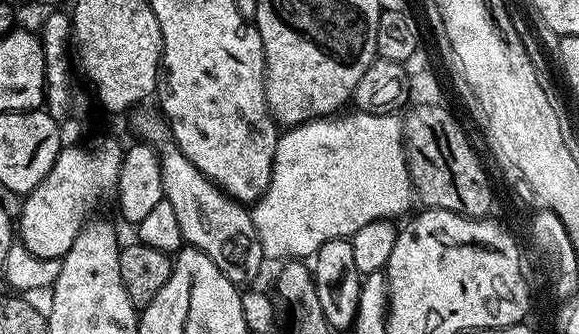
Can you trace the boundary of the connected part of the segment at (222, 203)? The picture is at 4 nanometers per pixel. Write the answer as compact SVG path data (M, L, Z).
M153 111L138 118L136 129L144 136L141 138L160 155L164 200L174 207L174 215L178 218L178 227L182 227L185 242L191 248L210 255L218 271L222 271L230 283L238 287L251 286L260 268L266 264L251 212L241 202L226 196L210 178L198 171L198 167L194 167L194 163L190 163L190 159L172 140L172 131L159 112Z

